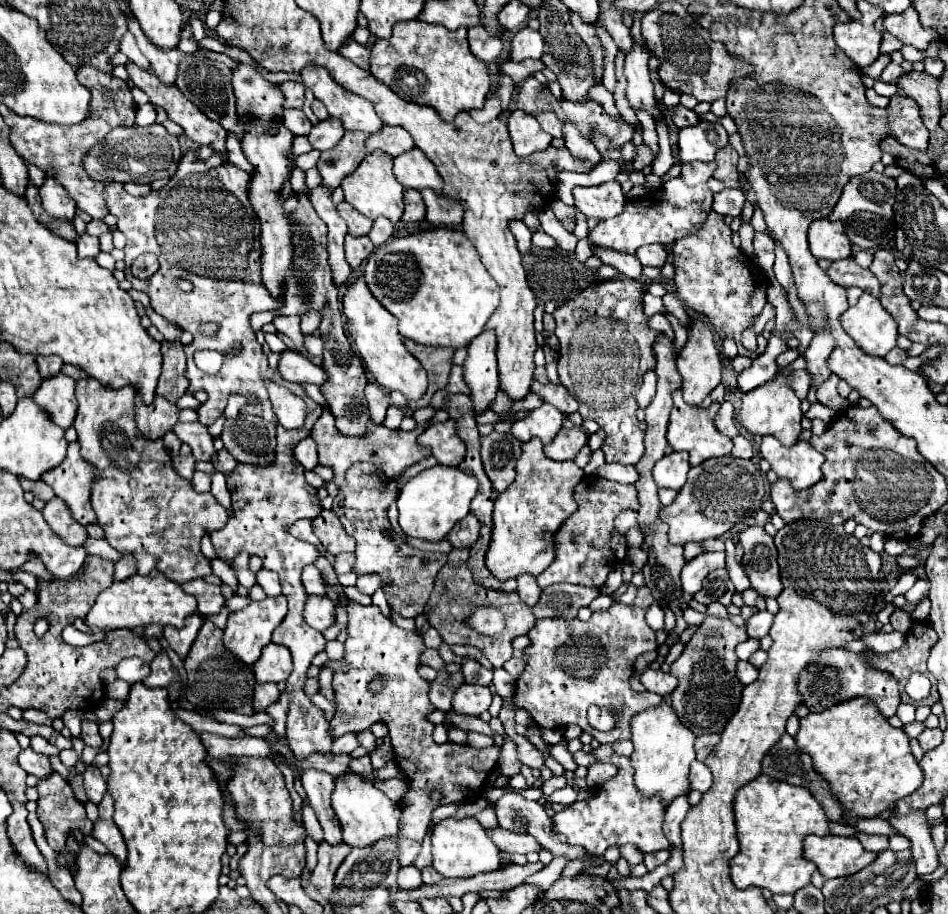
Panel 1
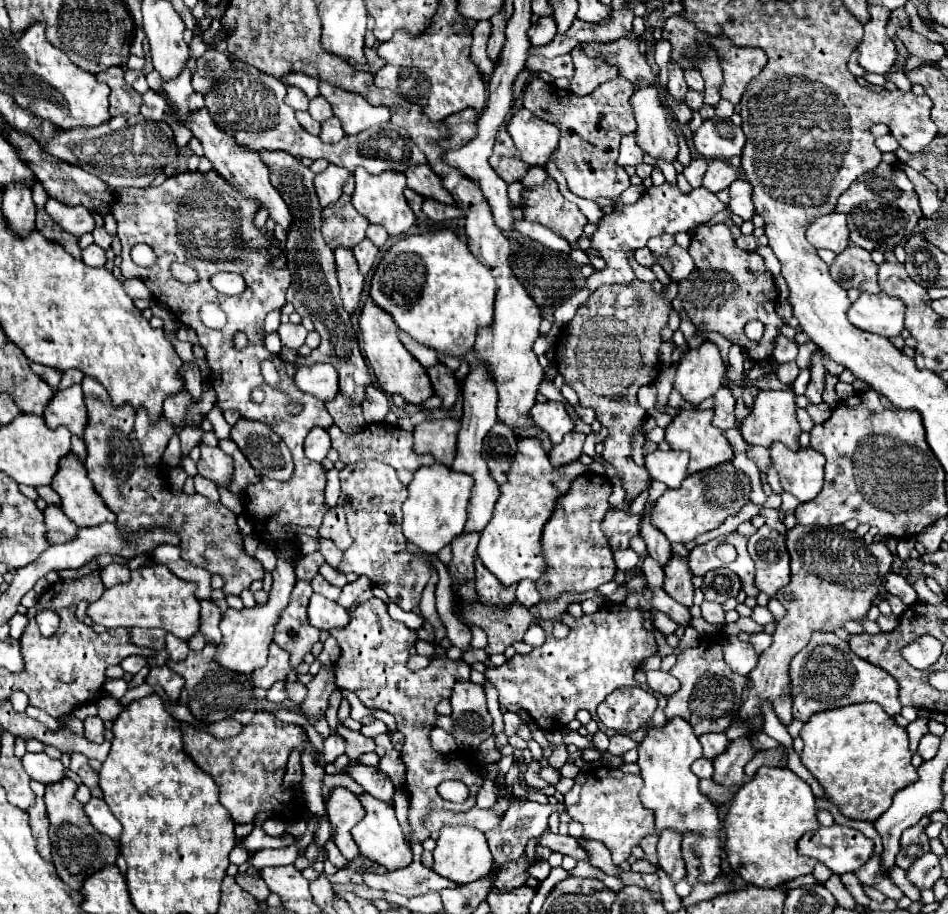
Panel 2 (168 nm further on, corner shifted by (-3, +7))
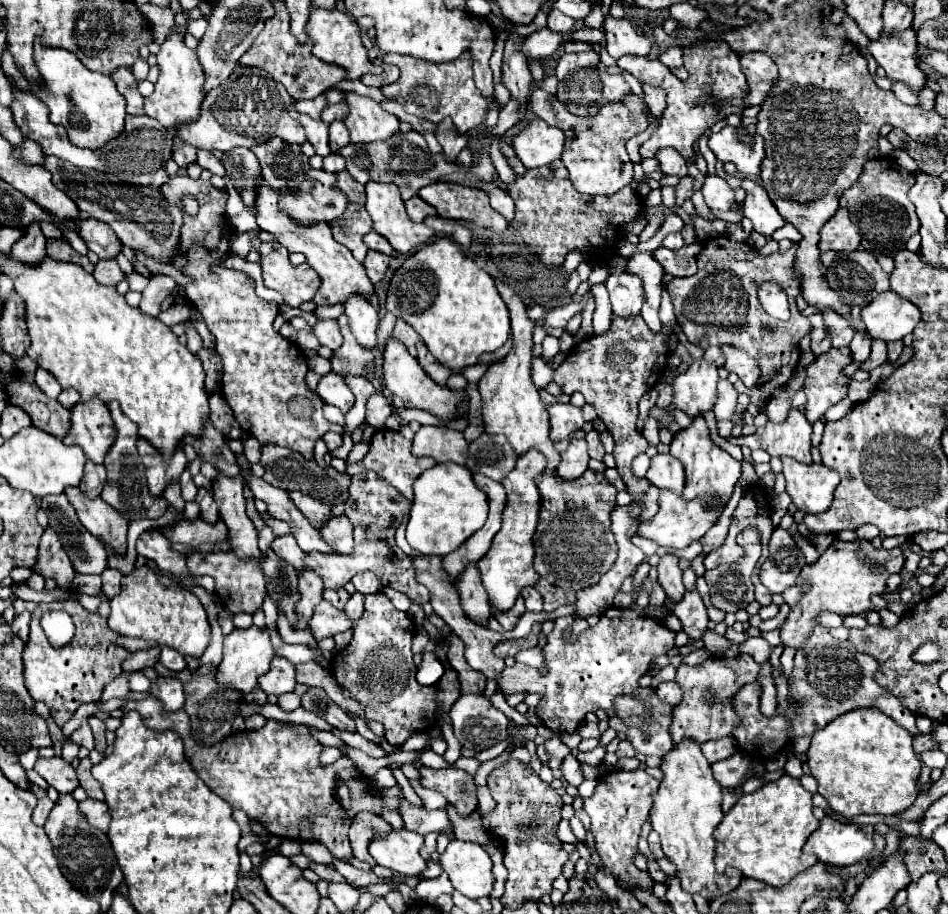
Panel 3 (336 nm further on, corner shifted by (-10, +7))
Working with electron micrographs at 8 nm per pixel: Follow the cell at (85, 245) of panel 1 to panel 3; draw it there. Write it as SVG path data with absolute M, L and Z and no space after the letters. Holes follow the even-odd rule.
M100 260L96 264L96 270L94 270L94 278L104 284L104 286L116 286L120 280L124 280L124 272L120 270L120 266L116 262L104 262Z

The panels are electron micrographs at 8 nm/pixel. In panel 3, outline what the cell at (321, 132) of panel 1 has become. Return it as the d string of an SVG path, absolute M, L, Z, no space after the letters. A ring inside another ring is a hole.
M332 122L330 124L330 150L338 152L340 148L350 144L350 134L344 126L344 122Z

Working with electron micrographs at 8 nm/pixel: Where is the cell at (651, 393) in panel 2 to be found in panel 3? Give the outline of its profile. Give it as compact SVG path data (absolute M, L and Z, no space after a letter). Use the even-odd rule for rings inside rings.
M650 414L648 420L644 422L644 428L642 428L642 434L644 434L644 438L648 440L650 446L658 446L658 442L660 442L658 430L660 430L660 424L658 424L658 420Z

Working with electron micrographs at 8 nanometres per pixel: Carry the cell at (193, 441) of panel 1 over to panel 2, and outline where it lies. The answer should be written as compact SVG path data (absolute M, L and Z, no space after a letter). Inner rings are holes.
M201 442L199 448L201 448L201 460L197 462L199 474L203 474L205 478L213 480L219 486L229 486L229 478L233 470L231 458L219 446L211 448Z

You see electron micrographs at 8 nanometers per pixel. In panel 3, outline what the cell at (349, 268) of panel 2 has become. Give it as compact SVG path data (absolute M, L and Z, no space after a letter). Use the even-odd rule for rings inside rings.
M348 298L346 316L350 330L360 346L372 350L376 346L376 328L378 328L378 312L364 298Z

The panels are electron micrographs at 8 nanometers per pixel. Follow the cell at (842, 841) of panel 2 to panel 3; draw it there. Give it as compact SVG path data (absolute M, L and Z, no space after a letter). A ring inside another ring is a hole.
M830 816L820 820L818 830L804 844L804 852L814 854L820 862L850 866L874 850L874 826L842 824Z

